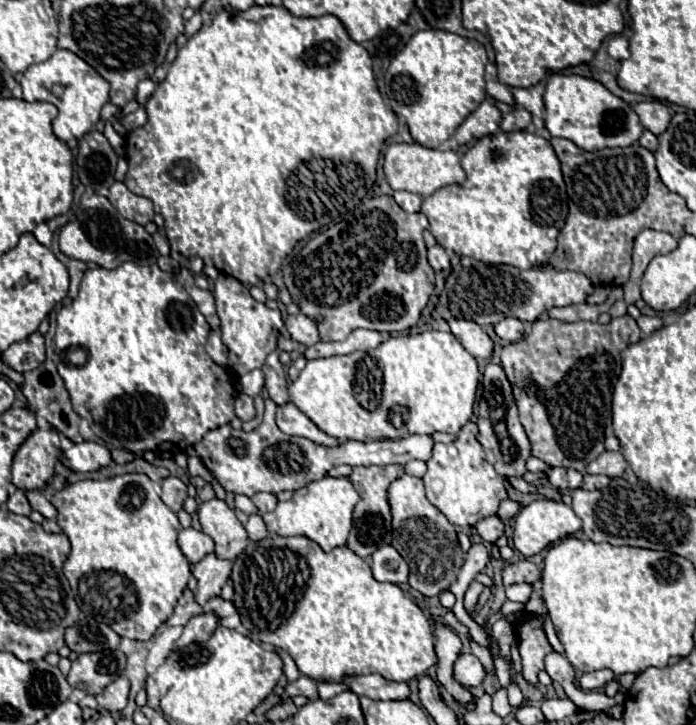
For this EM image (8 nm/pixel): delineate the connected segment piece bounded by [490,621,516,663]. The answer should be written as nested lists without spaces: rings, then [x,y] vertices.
[[[498,621],[498,623],[494,623],[490,637],[496,639],[500,657],[510,663],[510,661],[512,661],[512,659],[510,659],[510,645],[512,645],[514,639],[516,639],[516,637],[514,637],[514,627],[512,627],[512,623],[508,623],[508,621]]]

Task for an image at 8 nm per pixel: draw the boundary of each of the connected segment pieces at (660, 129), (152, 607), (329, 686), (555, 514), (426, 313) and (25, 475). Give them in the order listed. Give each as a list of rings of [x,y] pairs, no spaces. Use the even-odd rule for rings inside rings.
[[[652,99],[652,101],[644,101],[644,103],[636,103],[634,105],[634,111],[638,113],[640,117],[640,123],[652,131],[654,135],[662,135],[670,123],[670,113],[668,113],[668,107],[658,101],[658,99]]]
[[[126,473],[110,479],[84,479],[56,491],[52,505],[58,509],[58,525],[68,535],[72,551],[64,563],[64,575],[84,613],[108,623],[120,637],[148,641],[172,615],[178,597],[190,579],[190,563],[180,551],[176,537],[180,521],[156,491],[156,483],[142,473]]]
[[[326,681],[318,683],[318,697],[320,697],[320,699],[324,699],[324,697],[334,697],[334,695],[340,693],[340,691],[342,691],[342,685],[340,685],[340,683],[326,683]]]
[[[538,499],[530,505],[522,507],[514,519],[514,549],[520,551],[524,557],[532,557],[540,553],[550,543],[564,539],[566,535],[572,535],[582,529],[582,521],[576,517],[572,507],[564,505],[562,501],[550,501],[550,499]]]
[[[432,295],[424,309],[418,325],[410,328],[398,337],[386,339],[380,347],[368,351],[368,359],[364,351],[354,351],[342,357],[326,357],[326,359],[312,359],[306,363],[304,371],[296,381],[290,383],[288,395],[290,401],[314,421],[324,433],[346,441],[366,441],[366,439],[402,439],[408,435],[432,435],[436,431],[442,433],[458,433],[472,417],[474,395],[478,389],[480,371],[476,359],[458,343],[452,335],[448,323],[444,320],[435,321],[430,312],[437,303],[438,297]],[[378,369],[382,373],[380,381],[380,407],[378,407]]]
[[[34,429],[14,455],[12,483],[18,489],[44,489],[54,475],[58,455],[60,435],[50,429]]]

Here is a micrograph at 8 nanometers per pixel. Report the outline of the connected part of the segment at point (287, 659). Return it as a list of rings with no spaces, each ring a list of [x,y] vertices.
[[[276,649],[276,653],[278,653],[278,655],[282,657],[282,661],[284,661],[284,673],[286,673],[286,677],[288,677],[290,681],[298,679],[298,677],[300,677],[300,671],[298,671],[298,667],[294,665],[292,657],[290,657],[284,649]]]

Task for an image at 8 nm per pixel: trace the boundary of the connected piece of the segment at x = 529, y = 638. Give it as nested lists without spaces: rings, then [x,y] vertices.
[[[528,615],[526,619],[522,619],[518,623],[516,633],[518,633],[518,639],[520,639],[518,647],[520,647],[520,655],[522,655],[522,671],[524,671],[524,677],[526,677],[528,683],[538,685],[538,677],[536,675],[538,675],[540,669],[544,669],[544,655],[552,651],[552,645],[548,643],[546,633],[544,633],[544,621],[542,621],[542,617]]]

